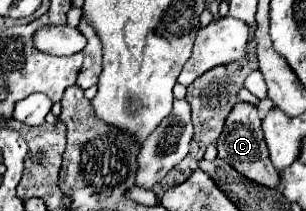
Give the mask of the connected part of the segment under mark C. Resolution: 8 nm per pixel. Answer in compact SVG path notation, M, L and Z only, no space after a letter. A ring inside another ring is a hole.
M237 103L225 123L225 129L217 141L219 159L227 161L235 171L245 175L247 179L265 185L265 187L277 187L279 185L279 171L273 167L267 151L267 143L263 139L261 119L257 115L257 107L251 103Z

